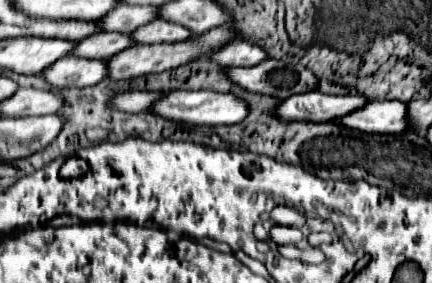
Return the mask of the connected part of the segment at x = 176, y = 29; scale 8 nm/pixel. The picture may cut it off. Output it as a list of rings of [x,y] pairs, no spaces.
[[[162,18],[138,28],[136,32],[132,32],[132,38],[138,44],[180,42],[180,40],[188,40],[190,36],[192,36],[192,32],[188,32],[188,28],[182,28],[180,24],[170,24],[170,22],[162,20]]]

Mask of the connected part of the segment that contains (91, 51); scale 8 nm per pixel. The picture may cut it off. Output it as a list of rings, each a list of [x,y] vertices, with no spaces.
[[[98,32],[84,40],[80,40],[74,48],[76,56],[84,58],[102,58],[108,60],[110,56],[116,56],[118,52],[124,52],[126,48],[134,46],[136,42],[130,38],[130,34],[120,32]]]

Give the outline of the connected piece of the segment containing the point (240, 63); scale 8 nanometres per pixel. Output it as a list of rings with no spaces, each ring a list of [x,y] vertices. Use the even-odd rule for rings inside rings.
[[[234,40],[234,44],[214,52],[210,58],[226,68],[252,68],[254,64],[268,60],[268,54],[258,44],[248,40]]]

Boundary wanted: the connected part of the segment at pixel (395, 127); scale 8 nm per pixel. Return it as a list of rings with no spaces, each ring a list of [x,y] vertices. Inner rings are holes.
[[[372,100],[366,108],[360,108],[344,118],[338,118],[338,124],[348,128],[356,128],[362,132],[376,132],[376,134],[400,134],[410,130],[408,120],[408,106],[398,100]]]

